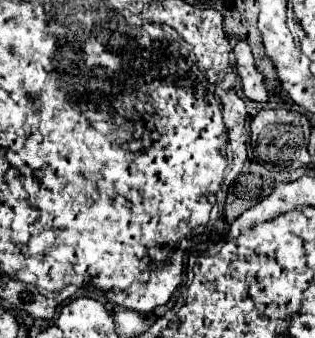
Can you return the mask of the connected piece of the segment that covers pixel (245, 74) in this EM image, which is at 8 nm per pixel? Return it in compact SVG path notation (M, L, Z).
M237 42L233 52L235 52L235 58L237 58L237 70L239 70L241 80L243 80L245 96L253 102L265 104L269 100L269 92L265 88L263 74L257 70L257 66L253 62L253 54L249 50L249 44L247 42Z

